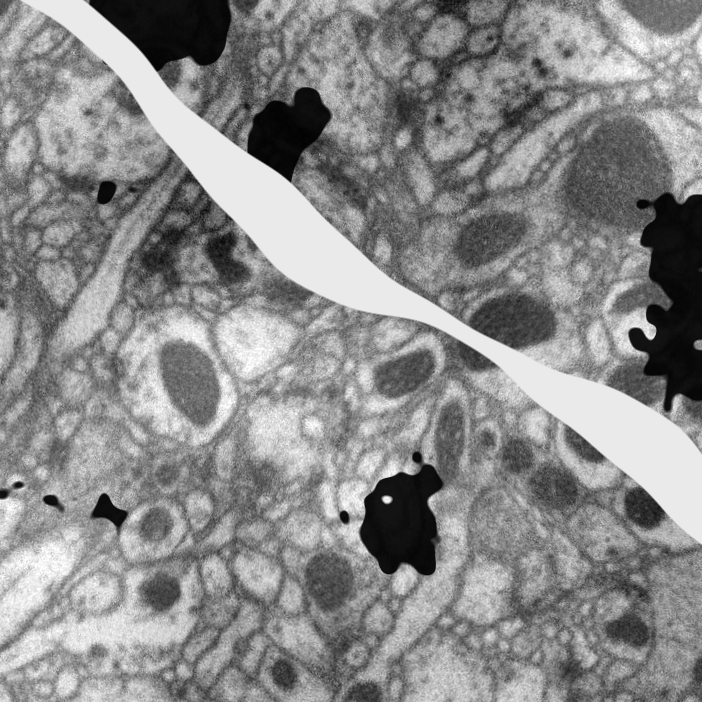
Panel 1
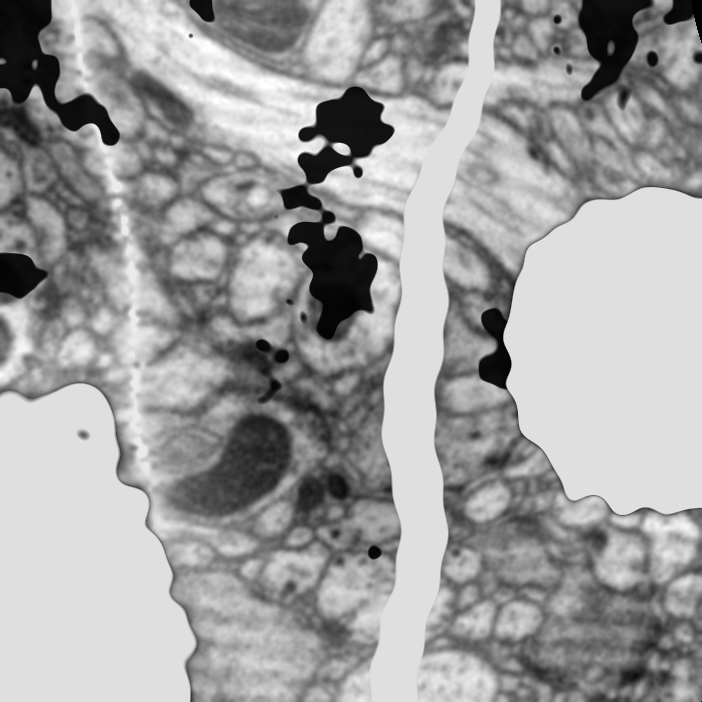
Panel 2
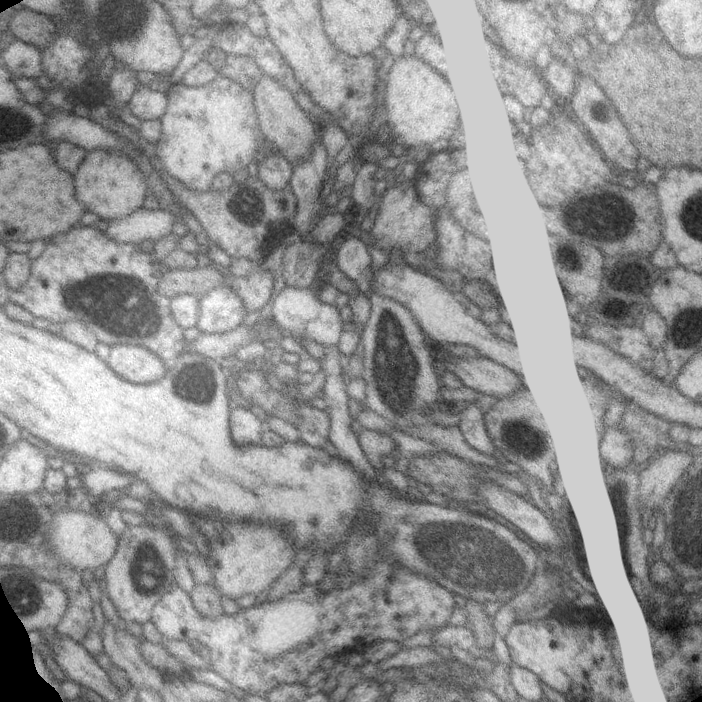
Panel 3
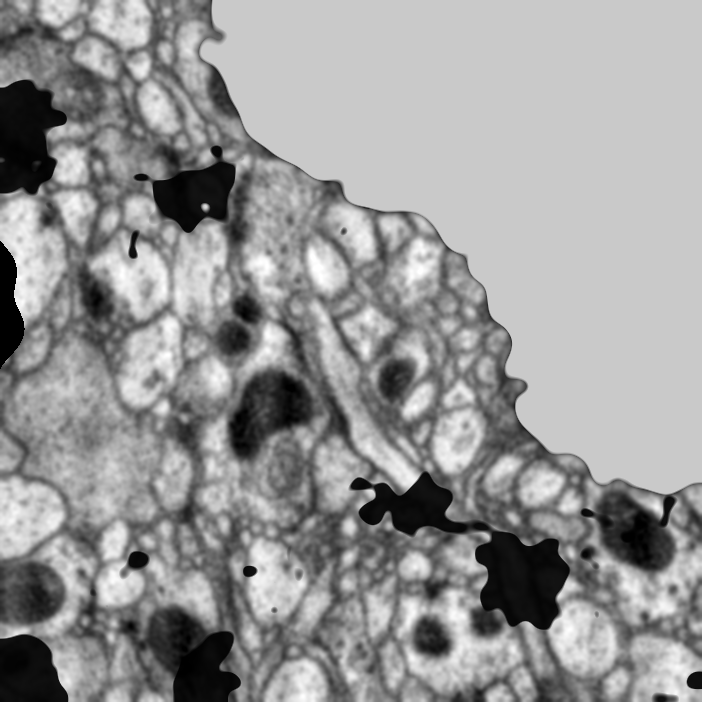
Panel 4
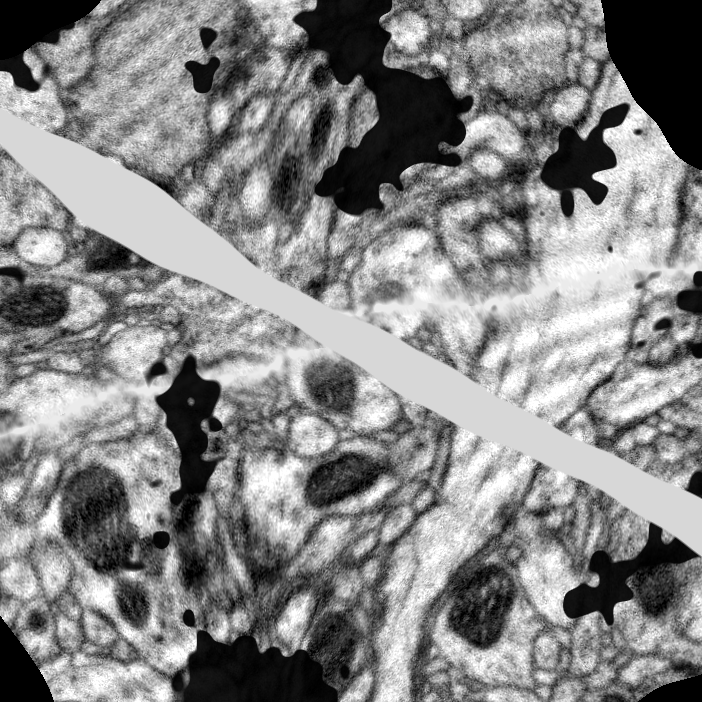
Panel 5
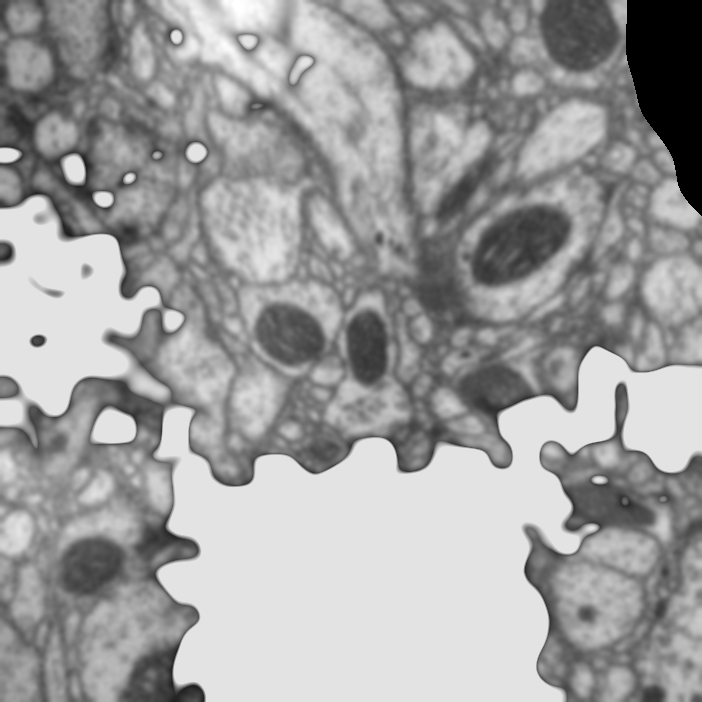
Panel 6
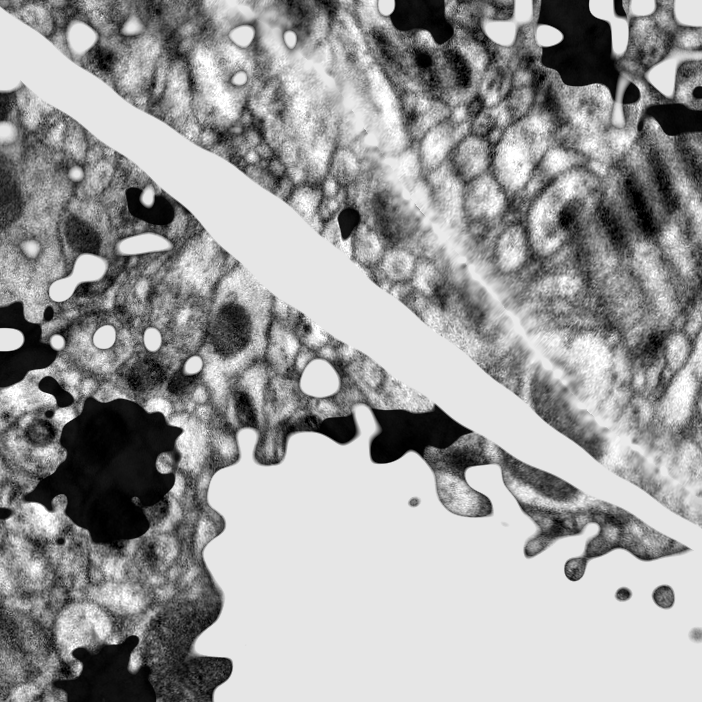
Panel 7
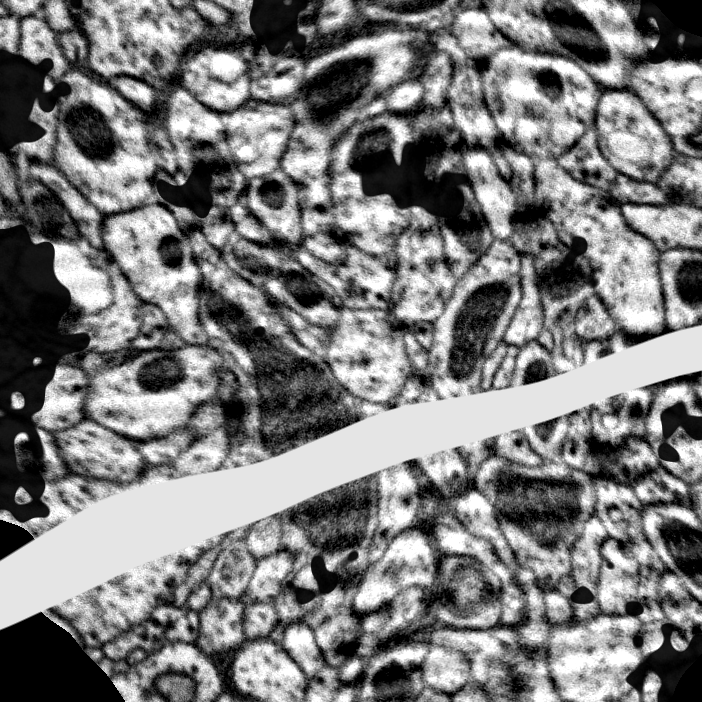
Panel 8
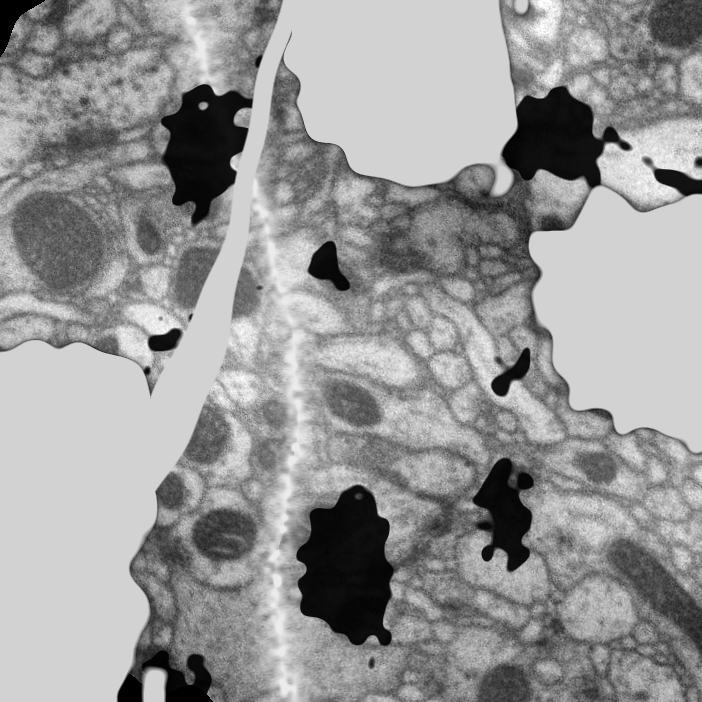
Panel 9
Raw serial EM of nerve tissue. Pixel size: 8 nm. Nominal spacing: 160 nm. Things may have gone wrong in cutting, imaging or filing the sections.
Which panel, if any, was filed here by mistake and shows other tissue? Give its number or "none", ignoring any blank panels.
8

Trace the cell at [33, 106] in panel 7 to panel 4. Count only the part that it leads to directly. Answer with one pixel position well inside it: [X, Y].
[119, 583]

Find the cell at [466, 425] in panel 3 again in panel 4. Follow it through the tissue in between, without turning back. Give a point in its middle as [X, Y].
[393, 226]

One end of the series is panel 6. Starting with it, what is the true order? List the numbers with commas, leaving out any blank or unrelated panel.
6, 5, 2, 4, 3, 9, 1, 7

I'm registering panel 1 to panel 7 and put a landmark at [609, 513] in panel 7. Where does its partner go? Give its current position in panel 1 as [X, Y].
[150, 285]

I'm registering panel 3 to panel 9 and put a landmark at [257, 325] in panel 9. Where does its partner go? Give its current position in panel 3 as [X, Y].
[510, 390]

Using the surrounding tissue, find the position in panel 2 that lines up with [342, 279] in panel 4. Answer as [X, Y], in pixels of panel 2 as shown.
[368, 375]

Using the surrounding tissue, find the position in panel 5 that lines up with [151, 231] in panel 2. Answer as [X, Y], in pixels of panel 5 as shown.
[282, 490]

